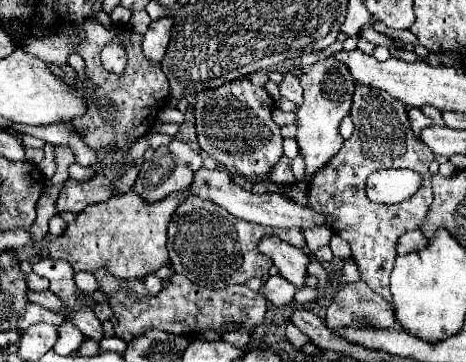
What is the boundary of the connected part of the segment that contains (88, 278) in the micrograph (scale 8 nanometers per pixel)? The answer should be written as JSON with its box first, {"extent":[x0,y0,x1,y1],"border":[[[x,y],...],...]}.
{"extent":[75,272,99,294],"border":[[[75,272],[75,282],[79,286],[81,292],[85,294],[93,294],[99,290],[99,284],[97,284],[97,278],[93,274],[85,274],[85,272]]]}

